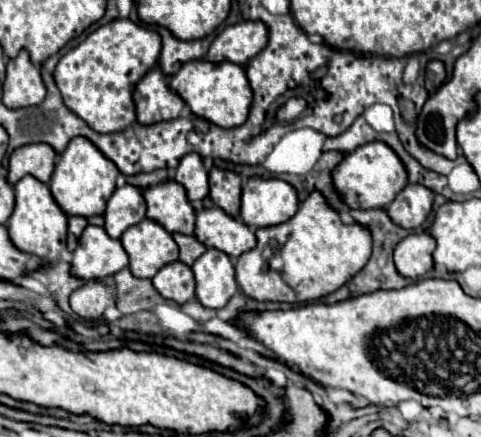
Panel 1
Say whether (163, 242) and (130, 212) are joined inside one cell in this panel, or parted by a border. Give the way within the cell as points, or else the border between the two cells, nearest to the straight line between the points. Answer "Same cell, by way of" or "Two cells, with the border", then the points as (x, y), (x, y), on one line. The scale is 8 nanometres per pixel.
Two cells, with the border (120, 239), (130, 226), (138, 224), (138, 222), (147, 217)

